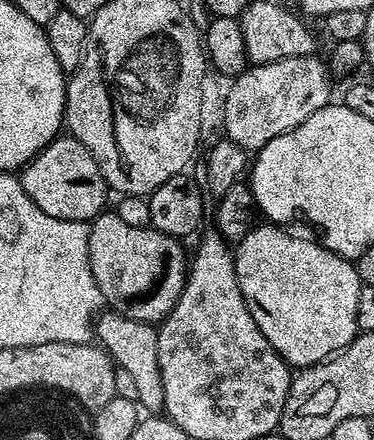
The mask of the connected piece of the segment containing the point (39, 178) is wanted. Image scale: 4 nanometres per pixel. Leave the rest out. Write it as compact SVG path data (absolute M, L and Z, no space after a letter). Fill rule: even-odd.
M53 139L35 159L21 168L20 178L24 193L28 193L28 197L32 197L32 201L44 209L48 217L81 223L103 214L105 207L102 206L106 203L106 195L108 196L106 179L100 173L92 153L79 139Z

